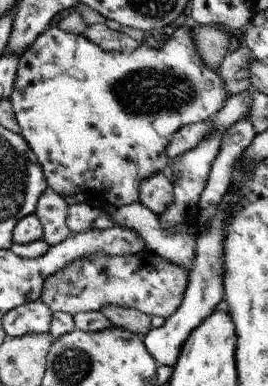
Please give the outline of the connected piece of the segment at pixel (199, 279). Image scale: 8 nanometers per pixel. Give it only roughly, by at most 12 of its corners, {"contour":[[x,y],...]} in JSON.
{"contour":[[229,190],[196,257],[179,310],[144,336],[159,366],[223,301],[223,229]]}

